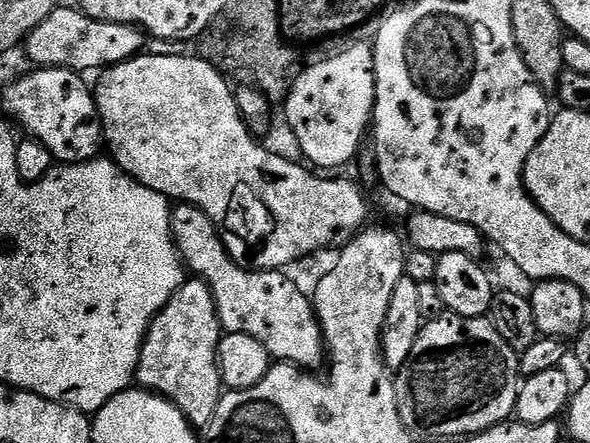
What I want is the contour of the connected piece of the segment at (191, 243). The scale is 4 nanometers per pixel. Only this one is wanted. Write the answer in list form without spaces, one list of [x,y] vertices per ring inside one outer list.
[[[180,203],[172,211],[171,226],[175,234],[175,245],[179,247],[179,255],[183,257],[183,263],[191,268],[196,277],[204,280],[215,295],[215,309],[219,315],[219,323],[222,324],[224,333],[249,334],[257,338],[265,346],[265,350],[272,358],[279,362],[296,365],[304,370],[319,370],[325,364],[325,341],[323,339],[323,327],[319,324],[319,317],[315,315],[315,305],[312,297],[307,296],[287,277],[286,271],[278,272],[252,272],[250,268],[243,268],[231,257],[223,246],[223,239],[219,237],[219,231],[213,226],[213,222],[201,209],[194,204]]]

